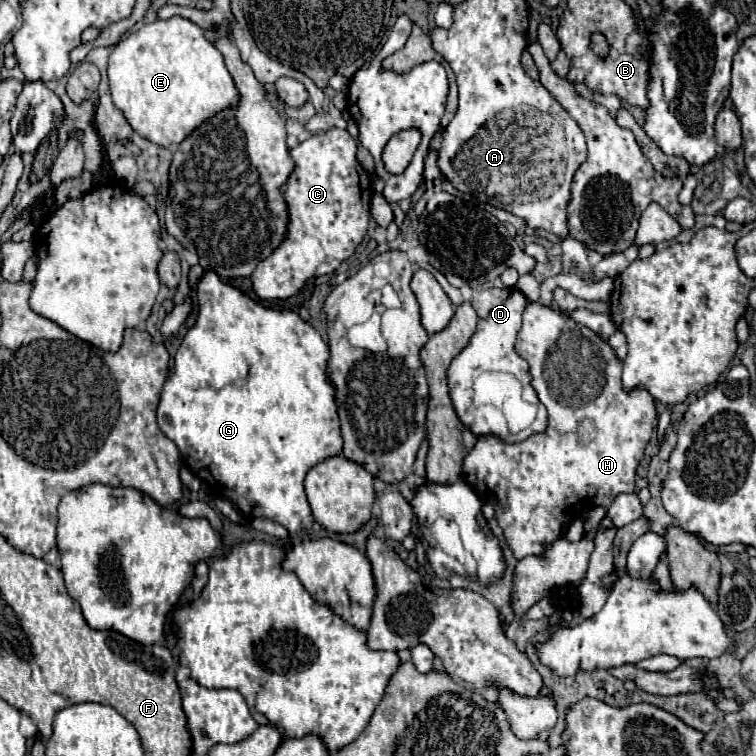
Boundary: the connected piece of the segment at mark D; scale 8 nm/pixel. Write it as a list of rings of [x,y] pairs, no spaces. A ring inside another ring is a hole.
[[[489,288],[489,290],[475,290],[473,292],[471,304],[479,314],[477,330],[471,336],[469,344],[453,358],[453,362],[451,362],[449,370],[447,370],[447,382],[449,382],[449,396],[453,400],[453,406],[455,406],[455,412],[457,412],[459,420],[477,436],[497,434],[507,442],[523,442],[527,436],[543,432],[547,428],[545,406],[537,400],[537,396],[535,396],[535,392],[533,392],[533,388],[529,384],[529,366],[515,352],[515,340],[517,340],[517,334],[521,330],[521,314],[523,314],[527,302],[529,300],[517,288],[503,288],[503,290]],[[489,370],[499,370],[503,374],[511,374],[521,384],[523,400],[527,400],[527,404],[533,404],[537,408],[535,420],[527,428],[523,428],[519,432],[511,432],[509,422],[507,422],[505,414],[499,408],[495,408],[495,406],[491,406],[491,408],[477,406],[473,402],[473,382],[479,378],[479,374],[489,372]]]

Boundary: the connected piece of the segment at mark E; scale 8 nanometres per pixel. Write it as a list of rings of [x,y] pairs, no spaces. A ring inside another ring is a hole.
[[[173,16],[169,20],[155,20],[121,40],[109,56],[109,86],[115,108],[119,108],[129,126],[143,138],[171,146],[181,144],[203,120],[215,116],[223,108],[237,104],[237,88],[225,68],[221,52],[211,44],[207,34],[187,18]]]

